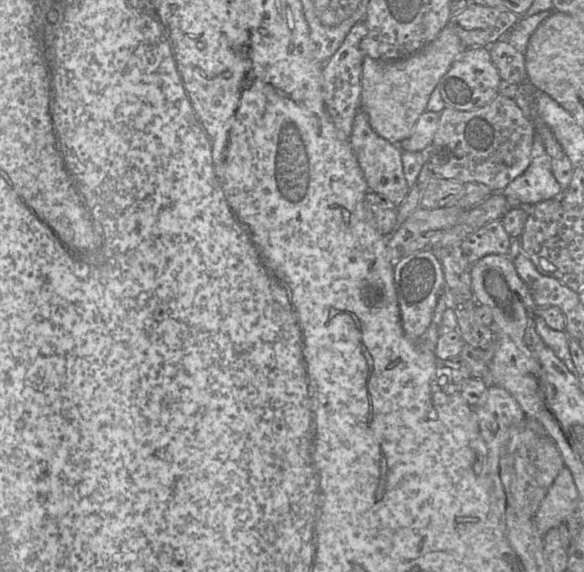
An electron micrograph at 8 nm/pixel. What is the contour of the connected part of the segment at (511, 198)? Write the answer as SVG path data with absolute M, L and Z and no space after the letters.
M535 138L531 162L526 171L509 183L502 194L511 207L533 206L554 199L563 189L551 170L551 158L541 141Z

